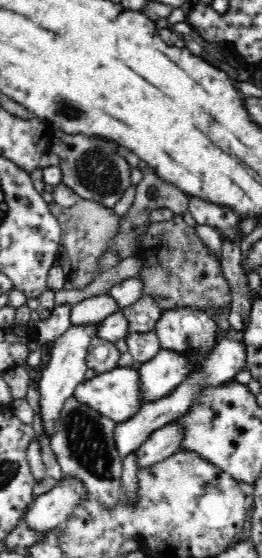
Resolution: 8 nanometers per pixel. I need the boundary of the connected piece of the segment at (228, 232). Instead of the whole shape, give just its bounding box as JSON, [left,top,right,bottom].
[187,198,240,240]

